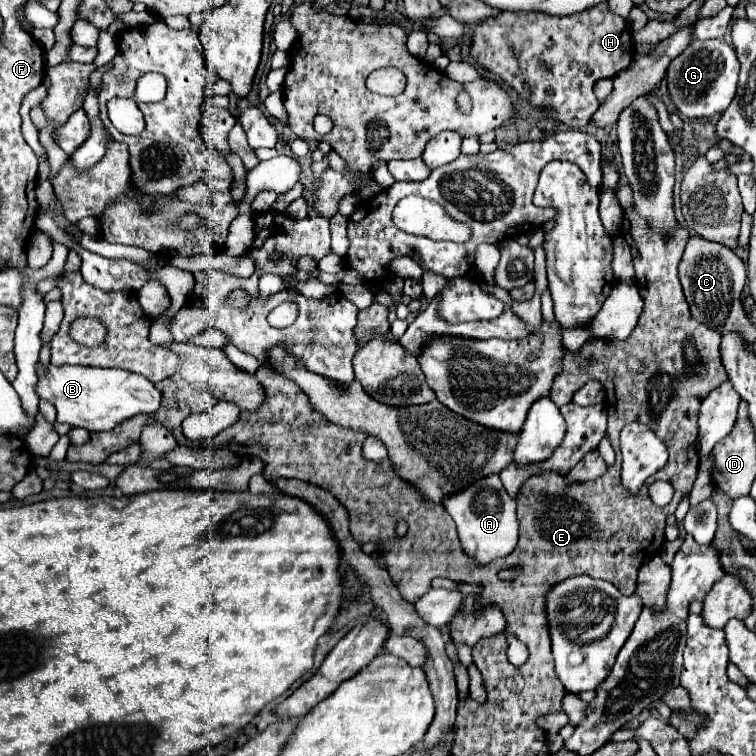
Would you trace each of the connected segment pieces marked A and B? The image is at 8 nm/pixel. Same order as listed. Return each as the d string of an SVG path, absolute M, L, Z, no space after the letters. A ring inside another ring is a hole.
M497 474L475 482L473 486L469 486L459 494L453 494L451 498L445 498L443 506L447 508L447 512L457 524L463 552L469 554L469 558L473 558L477 566L485 566L515 550L517 528L519 528L519 522L515 516L515 502L503 490L503 484Z
M37 364L37 376L37 394L57 408L57 420L71 426L87 428L89 432L111 430L127 418L155 412L161 404L161 392L155 388L155 384L141 374L129 370L51 364L47 370L43 370L43 366Z

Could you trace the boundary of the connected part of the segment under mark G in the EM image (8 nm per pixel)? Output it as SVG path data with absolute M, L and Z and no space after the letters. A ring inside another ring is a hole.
M705 40L691 42L683 54L679 54L667 68L667 90L673 100L675 110L685 120L713 118L723 114L731 100L735 98L739 76L739 60L735 50L725 40Z

